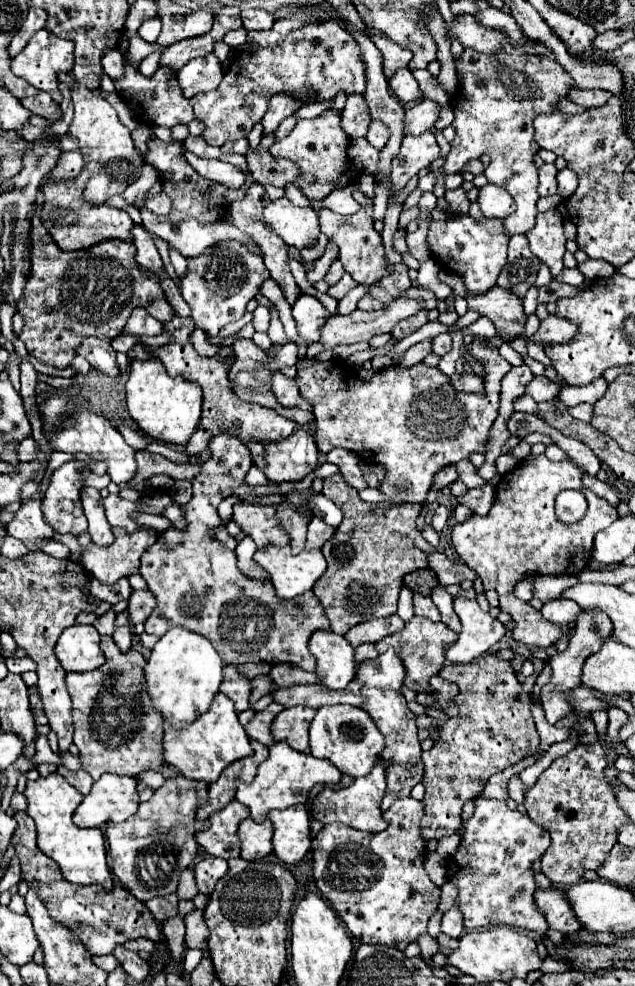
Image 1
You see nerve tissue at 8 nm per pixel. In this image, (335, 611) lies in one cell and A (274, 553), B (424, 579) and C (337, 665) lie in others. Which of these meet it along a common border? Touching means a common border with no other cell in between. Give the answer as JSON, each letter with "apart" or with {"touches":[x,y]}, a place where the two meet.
{"A":{"touches":[323,572]},"B":{"touches":[411,572]},"C":{"touches":[337,632]}}

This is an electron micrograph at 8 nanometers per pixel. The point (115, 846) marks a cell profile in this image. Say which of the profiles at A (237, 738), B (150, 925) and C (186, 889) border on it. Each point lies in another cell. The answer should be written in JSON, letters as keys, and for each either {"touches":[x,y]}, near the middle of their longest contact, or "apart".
{"A":{"touches":[194,779]},"B":{"touches":[130,893]},"C":{"touches":[179,877]}}

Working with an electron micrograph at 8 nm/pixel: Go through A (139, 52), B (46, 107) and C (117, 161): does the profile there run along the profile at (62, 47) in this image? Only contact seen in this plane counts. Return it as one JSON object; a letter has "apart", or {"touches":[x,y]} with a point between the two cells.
{"A":"apart","B":{"touches":[49,94]},"C":{"touches":[60,71]}}

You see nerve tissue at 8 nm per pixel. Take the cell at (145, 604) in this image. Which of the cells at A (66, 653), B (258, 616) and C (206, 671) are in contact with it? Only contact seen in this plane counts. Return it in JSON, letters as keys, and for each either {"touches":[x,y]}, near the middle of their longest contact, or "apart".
{"A":"apart","B":{"touches":[155,604]},"C":"apart"}

